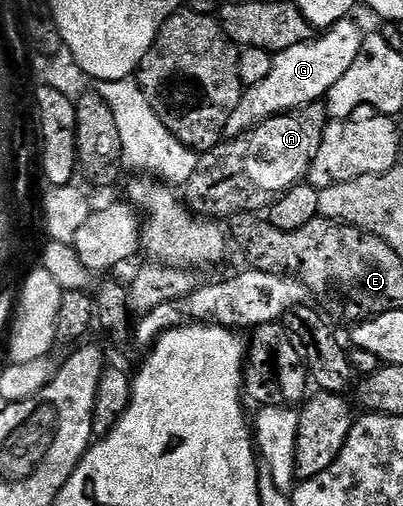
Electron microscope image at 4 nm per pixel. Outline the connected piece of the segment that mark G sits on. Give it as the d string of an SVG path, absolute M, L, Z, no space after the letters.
M354 20L337 22L329 30L319 33L304 44L296 44L296 48L288 48L274 55L272 72L268 72L260 84L245 87L240 104L236 104L236 112L226 125L226 134L231 139L243 137L247 132L259 126L265 118L275 118L278 114L289 114L309 102L322 102L326 94L352 68L352 60L362 47L364 30Z

